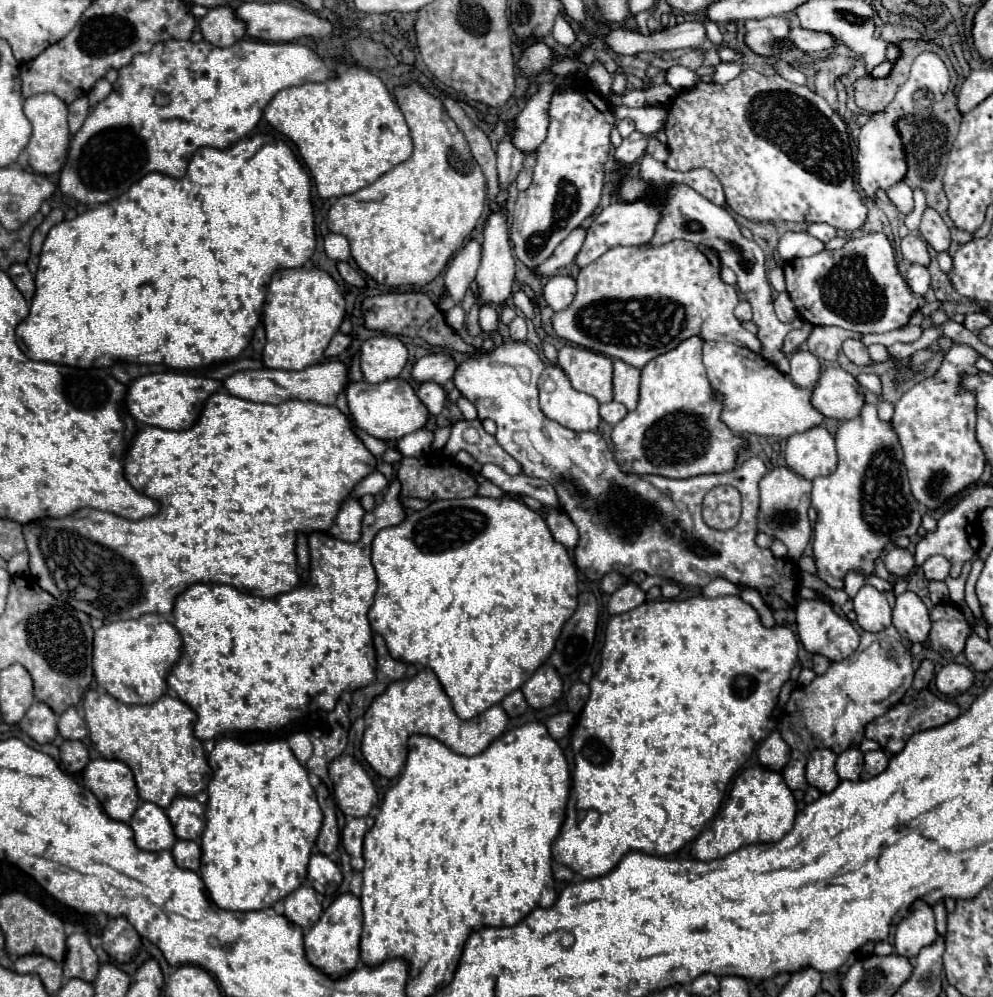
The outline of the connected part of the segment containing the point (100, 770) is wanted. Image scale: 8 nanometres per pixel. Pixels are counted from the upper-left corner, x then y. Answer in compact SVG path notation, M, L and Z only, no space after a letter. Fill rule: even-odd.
M95 759L83 771L83 781L115 821L129 821L139 807L133 773L117 759Z

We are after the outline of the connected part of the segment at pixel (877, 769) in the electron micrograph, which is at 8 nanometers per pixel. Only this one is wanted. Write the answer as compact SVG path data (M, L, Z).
M867 751L867 753L865 753L863 777L865 777L865 779L871 779L871 777L879 775L881 771L885 771L887 763L889 763L887 753L883 753L883 751Z

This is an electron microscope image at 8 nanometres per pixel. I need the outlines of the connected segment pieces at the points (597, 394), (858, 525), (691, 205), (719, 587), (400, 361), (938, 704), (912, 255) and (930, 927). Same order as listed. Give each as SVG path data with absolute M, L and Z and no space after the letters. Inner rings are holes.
M565 345L559 349L559 365L569 377L571 385L587 395L593 395L599 403L613 401L613 361L601 353L595 353L591 349L575 347L575 345Z
M863 405L861 413L855 419L843 421L835 431L837 447L837 469L827 477L813 479L811 505L817 511L817 521L813 527L813 553L817 563L817 575L831 587L841 589L843 577L849 571L863 571L865 575L873 573L873 561L881 551L891 545L901 535L913 535L921 527L921 505L913 499L909 489L907 471L903 465L903 449L893 431L891 421L881 421L875 405Z
M629 169L615 191L615 199L625 201L625 203L635 203L637 199L653 199L653 203L661 205L661 219L657 223L657 231L651 239L651 245L663 245L673 239L683 239L683 241L691 241L697 245L705 245L705 247L715 249L719 253L721 263L737 273L737 279L739 279L737 285L745 293L747 301L753 307L751 321L757 325L757 337L761 341L761 355L769 363L773 363L781 373L787 375L789 373L789 357L781 351L781 347L783 347L785 335L797 327L803 327L805 321L793 319L793 323L781 323L777 319L777 315L773 311L771 285L765 275L765 255L755 241L749 241L741 235L739 225L735 223L733 215L725 207L711 203L709 199L705 199L703 195L693 191L691 187L685 187L681 183L669 183L667 187L657 189L651 183L647 183L645 179L641 179L639 175L631 175Z
M713 579L705 589L703 589L705 597L721 597L721 595L739 595L739 587L733 585L727 579Z
M377 335L361 343L359 365L367 383L383 383L399 377L407 365L407 349L397 337Z
M923 689L909 705L901 705L901 703L899 703L899 705L891 707L885 715L877 717L875 721L871 721L871 723L867 725L867 729L865 729L865 737L877 741L877 743L881 745L881 749L885 749L887 753L895 755L895 753L899 753L899 751L905 747L907 739L909 739L913 733L941 727L941 725L953 721L957 715L959 715L959 705L955 705L955 703L951 703L951 701L943 701L943 699L939 699L937 695L933 695L929 689Z
M907 235L901 239L901 253L905 257L905 261L909 263L919 263L919 265L929 265L929 251L927 251L927 243L921 237L915 235Z
M915 901L911 913L897 923L895 949L899 955L913 959L923 947L937 939L933 907L925 901Z

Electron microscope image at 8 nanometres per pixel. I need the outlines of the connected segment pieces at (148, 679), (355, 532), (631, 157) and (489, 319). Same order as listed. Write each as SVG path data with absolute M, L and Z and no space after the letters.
M155 613L103 625L93 637L93 675L109 695L127 705L155 703L167 689L167 675L181 655L181 637L173 623Z
M347 499L341 505L341 511L329 529L329 533L337 539L361 539L361 521L365 509L361 507L359 499Z
M633 131L629 137L623 139L623 143L615 149L615 157L625 163L625 165L631 165L633 161L637 161L639 157L645 155L645 149L647 149L647 143L649 143L649 137L639 133L639 131Z
M485 305L485 307L481 309L481 313L479 313L479 325L481 325L481 329L483 329L485 333L495 331L495 329L497 329L497 321L499 321L497 311L495 311L491 305Z

